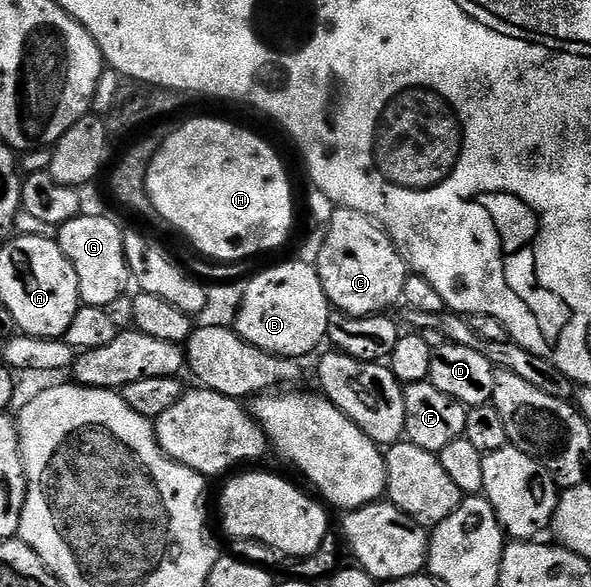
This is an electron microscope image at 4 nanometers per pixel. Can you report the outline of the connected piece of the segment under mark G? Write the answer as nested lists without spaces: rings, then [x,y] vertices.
[[[77,215],[56,231],[58,247],[76,269],[78,298],[87,307],[106,307],[121,295],[127,294],[131,282],[130,270],[124,257],[123,228],[118,228],[106,215]]]

